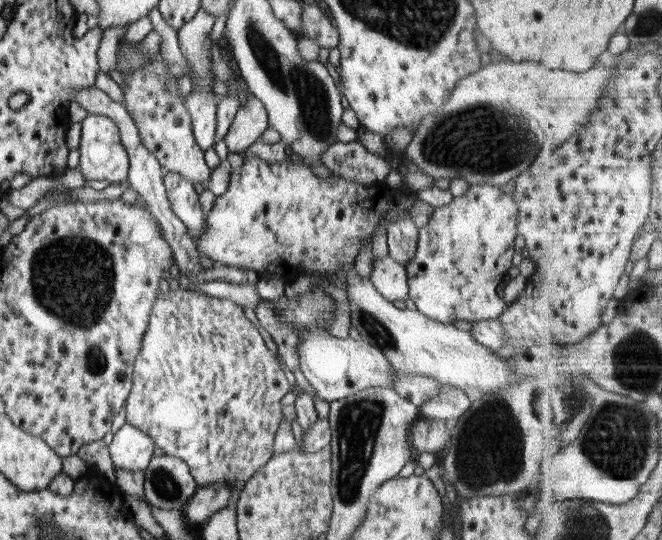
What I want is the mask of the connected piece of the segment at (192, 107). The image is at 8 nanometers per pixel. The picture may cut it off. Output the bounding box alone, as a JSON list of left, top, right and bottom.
[186,89,218,151]

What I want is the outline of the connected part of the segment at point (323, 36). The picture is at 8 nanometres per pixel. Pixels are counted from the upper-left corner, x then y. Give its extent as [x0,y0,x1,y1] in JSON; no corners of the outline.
[301,6,340,48]

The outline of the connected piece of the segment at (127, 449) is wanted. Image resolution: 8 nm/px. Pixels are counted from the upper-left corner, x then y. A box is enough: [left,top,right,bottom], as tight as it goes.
[108,423,154,471]

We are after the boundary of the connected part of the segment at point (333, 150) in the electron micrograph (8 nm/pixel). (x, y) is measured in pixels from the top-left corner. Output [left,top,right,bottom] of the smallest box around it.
[320,140,396,184]

